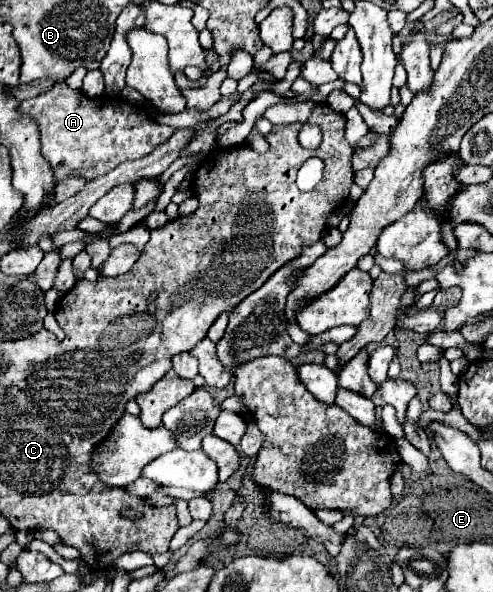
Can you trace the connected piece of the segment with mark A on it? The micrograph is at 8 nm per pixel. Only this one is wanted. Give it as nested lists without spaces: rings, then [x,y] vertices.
[[[56,82],[50,90],[22,100],[20,112],[36,120],[42,156],[54,168],[56,180],[66,180],[68,176],[94,180],[122,162],[144,158],[176,130],[172,126],[160,126],[146,112],[130,112],[130,102],[124,98],[88,98],[84,92],[72,90],[66,82]]]

